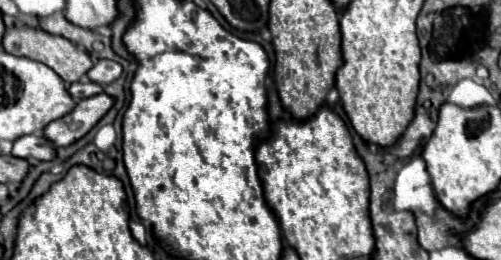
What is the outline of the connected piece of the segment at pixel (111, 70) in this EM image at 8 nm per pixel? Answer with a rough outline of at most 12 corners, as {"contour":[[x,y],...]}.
{"contour":[[98,60],[88,78],[96,84],[110,84],[122,74],[112,60]]}

